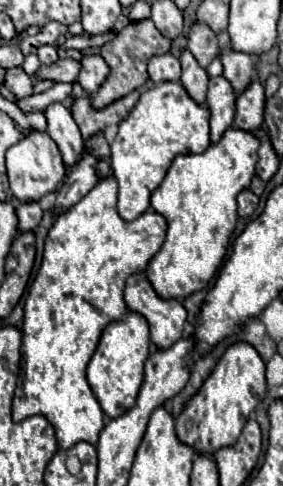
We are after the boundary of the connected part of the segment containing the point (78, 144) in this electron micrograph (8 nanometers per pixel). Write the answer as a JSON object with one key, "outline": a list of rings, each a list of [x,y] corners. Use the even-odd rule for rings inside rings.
{"outline":[[[52,103],[46,111],[44,111],[46,119],[48,119],[48,129],[46,133],[54,139],[54,143],[58,145],[60,153],[62,153],[62,161],[68,169],[76,167],[84,155],[84,139],[82,133],[76,125],[76,121],[72,119],[72,113],[68,107],[64,107],[62,103]]]}

